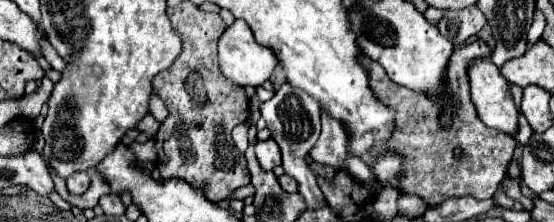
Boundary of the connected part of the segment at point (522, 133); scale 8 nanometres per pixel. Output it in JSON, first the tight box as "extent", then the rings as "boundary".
{"extent":[515,110,533,144],"boundary":[[[519,110],[519,128],[517,128],[517,136],[515,136],[515,140],[519,142],[519,144],[527,144],[527,140],[531,138],[531,134],[533,134],[533,130],[531,130],[531,126],[527,124],[527,120],[525,120],[525,116],[521,114],[521,110]]]}

